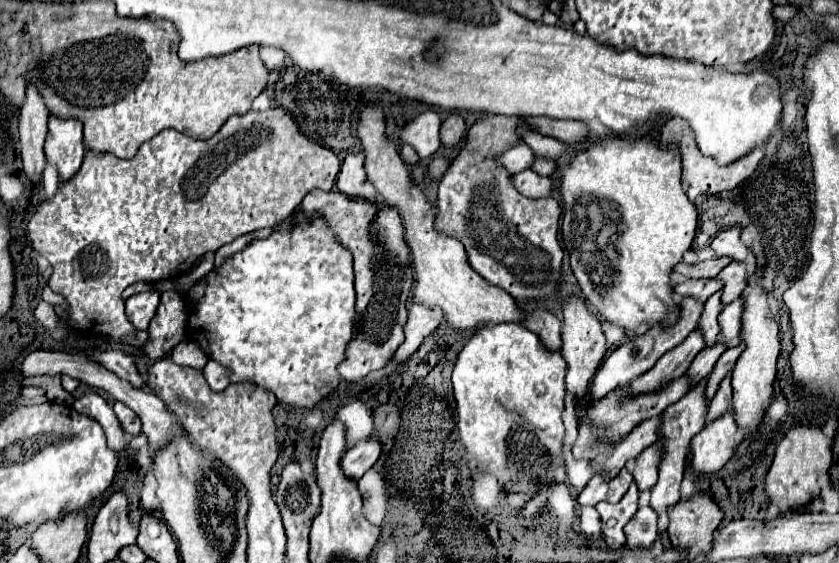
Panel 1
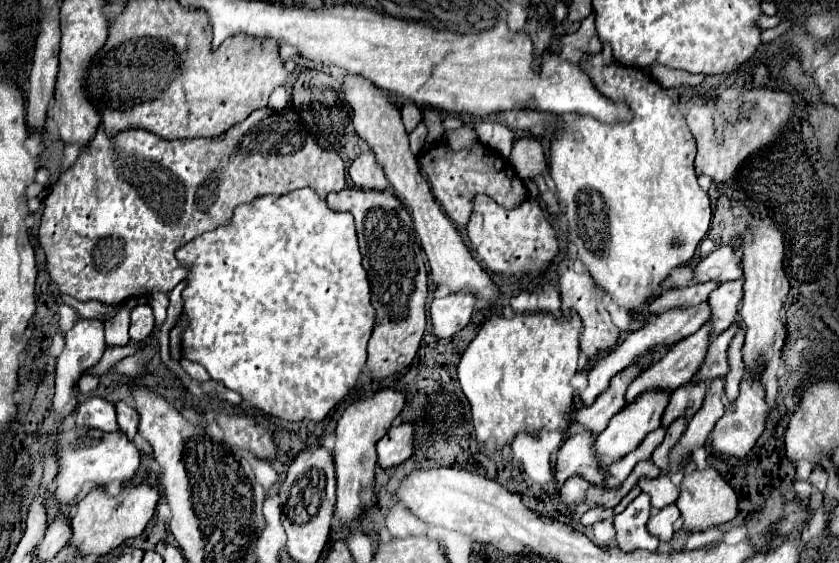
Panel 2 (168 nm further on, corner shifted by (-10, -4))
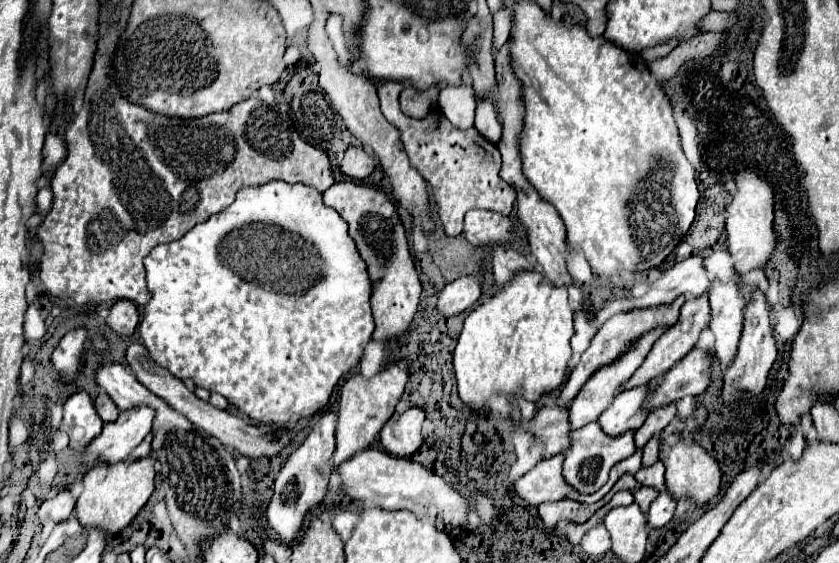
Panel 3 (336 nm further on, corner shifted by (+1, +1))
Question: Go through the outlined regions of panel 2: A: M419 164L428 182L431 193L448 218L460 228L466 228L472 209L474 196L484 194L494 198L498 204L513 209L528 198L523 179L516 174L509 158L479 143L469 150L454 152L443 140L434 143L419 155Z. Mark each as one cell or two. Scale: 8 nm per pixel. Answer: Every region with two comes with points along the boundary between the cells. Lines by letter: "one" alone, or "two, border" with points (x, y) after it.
A: one

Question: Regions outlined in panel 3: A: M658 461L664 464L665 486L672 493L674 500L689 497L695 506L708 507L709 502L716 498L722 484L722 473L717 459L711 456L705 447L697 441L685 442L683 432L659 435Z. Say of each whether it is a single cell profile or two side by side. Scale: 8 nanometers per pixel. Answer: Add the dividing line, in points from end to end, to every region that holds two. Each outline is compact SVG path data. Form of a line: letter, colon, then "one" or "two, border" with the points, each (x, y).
A: one

